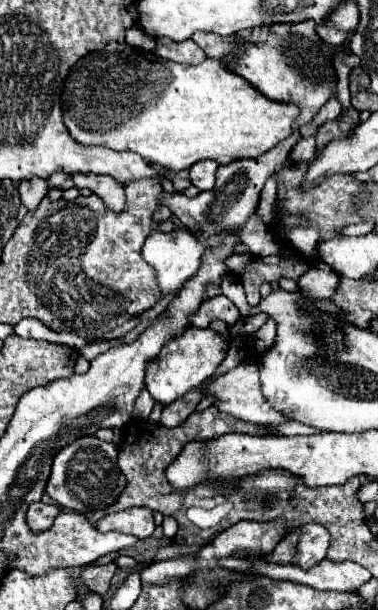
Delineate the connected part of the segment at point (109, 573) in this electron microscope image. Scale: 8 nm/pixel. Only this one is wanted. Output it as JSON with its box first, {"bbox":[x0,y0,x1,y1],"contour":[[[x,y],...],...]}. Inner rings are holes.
{"bbox":[81,562,117,594],"contour":[[[111,562],[111,564],[103,564],[103,566],[87,566],[83,572],[81,572],[81,580],[91,588],[95,590],[97,594],[105,594],[107,588],[109,588],[109,580],[113,578],[113,574],[117,572],[117,564]]]}

